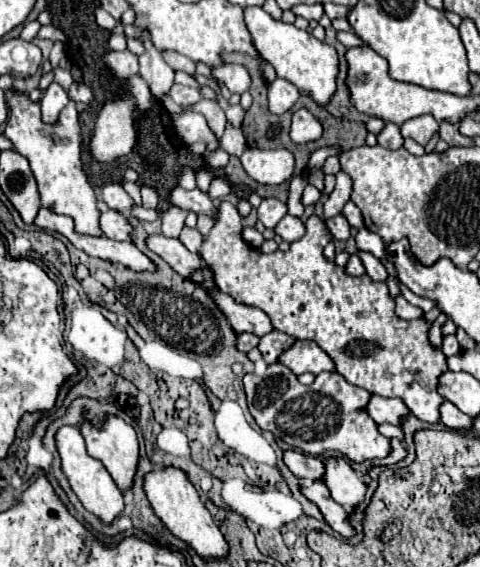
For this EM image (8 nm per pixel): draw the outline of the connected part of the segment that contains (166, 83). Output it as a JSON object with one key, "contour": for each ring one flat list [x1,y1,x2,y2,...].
{"contour":[[124,25,124,32,127,36,135,36,135,38,141,38,145,42,147,52,143,56,139,56,139,74,149,84,155,100,163,104,165,96,169,94,169,90,173,86,173,76,175,76,173,68,161,58,159,50,147,40,147,36,143,32,137,32,135,26]]}

